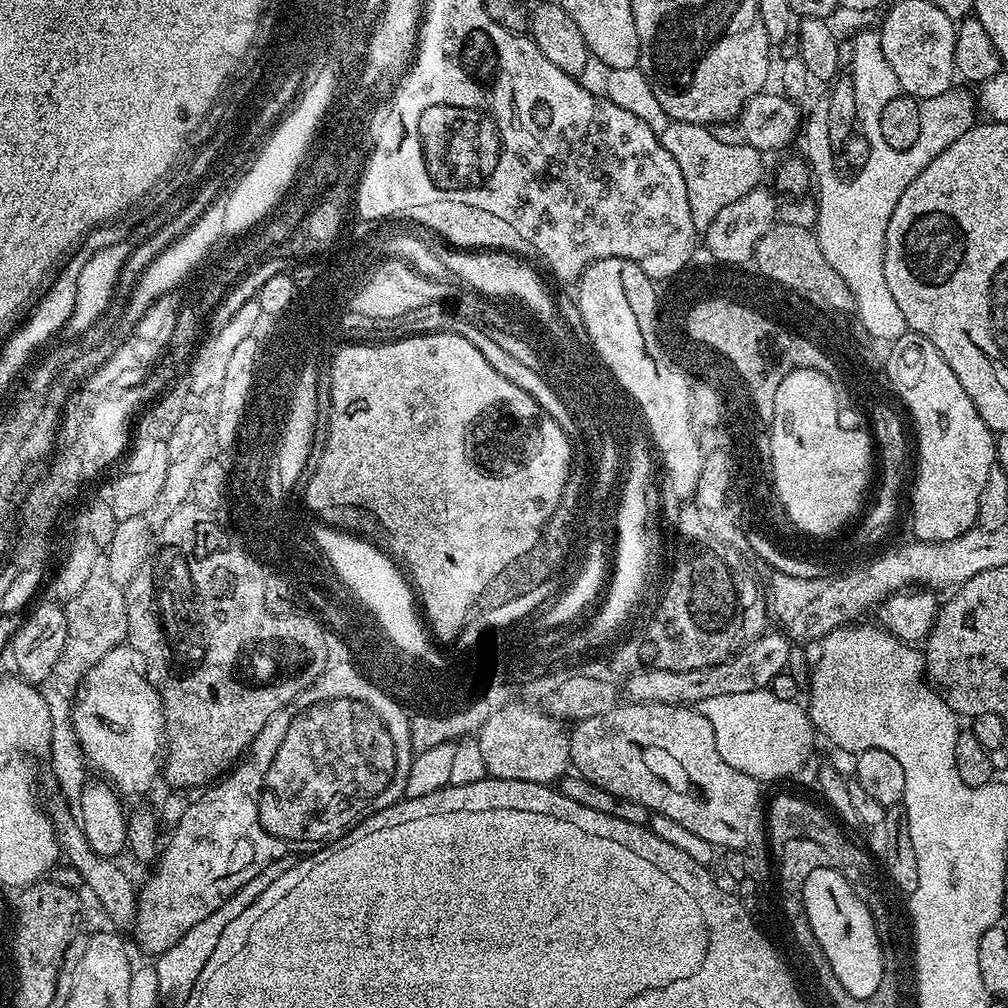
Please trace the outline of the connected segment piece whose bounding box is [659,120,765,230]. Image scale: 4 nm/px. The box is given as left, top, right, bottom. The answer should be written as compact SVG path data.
M674 120L659 134L660 144L670 150L670 158L674 158L674 162L678 162L678 170L682 170L686 198L690 198L694 226L698 230L708 229L710 222L718 218L720 208L738 202L742 194L761 183L760 167L765 160L754 146L745 142L731 144L712 132L715 131L711 127L702 124Z

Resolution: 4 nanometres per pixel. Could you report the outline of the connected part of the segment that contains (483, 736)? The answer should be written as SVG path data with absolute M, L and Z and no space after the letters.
M541 707L504 708L500 716L491 715L479 728L478 739L488 776L498 780L551 785L569 771L572 763L569 729Z

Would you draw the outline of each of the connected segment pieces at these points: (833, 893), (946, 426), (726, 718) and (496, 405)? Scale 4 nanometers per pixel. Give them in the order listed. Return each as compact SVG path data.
M827 868L814 870L805 884L808 912L812 917L813 928L820 936L832 965L839 972L840 979L857 996L866 996L876 988L880 979L879 952L876 950L876 937L872 931L872 921L863 905L849 891L849 883L841 879L840 868L829 872Z
M911 330L892 342L896 352L890 354L890 382L904 392L920 432L920 488L914 490L910 503L911 535L926 542L950 542L950 538L977 527L978 498L982 498L982 486L996 464L997 437L982 422L970 394L946 366L946 358L934 350L934 342Z
M761 690L706 698L698 710L714 726L714 742L718 742L722 762L742 770L742 774L750 774L750 778L767 782L794 775L812 752L812 722L807 711L798 705L796 700L778 698L771 690Z
M452 332L408 334L403 338L393 338L388 343L345 344L342 350L334 354L332 364L326 369L326 420L327 416L326 435L330 443L321 473L317 473L317 479L309 488L309 501L362 504L386 518L397 544L399 559L410 568L411 579L424 595L433 637L440 642L453 640L476 592L500 571L500 567L504 567L504 562L528 547L533 533L540 528L540 520L561 507L561 496L574 465L573 441L569 440L563 429L556 427L554 418L540 408L537 400L498 374L466 338Z

